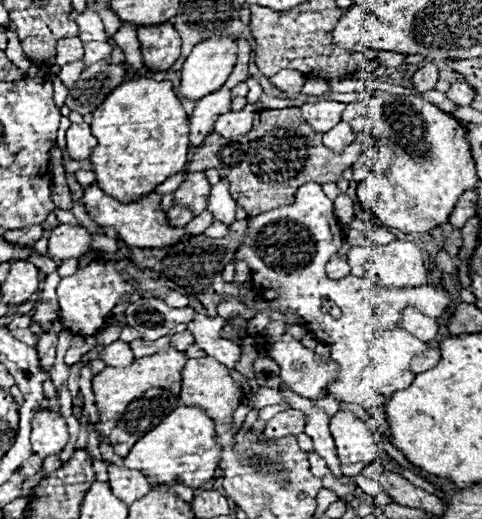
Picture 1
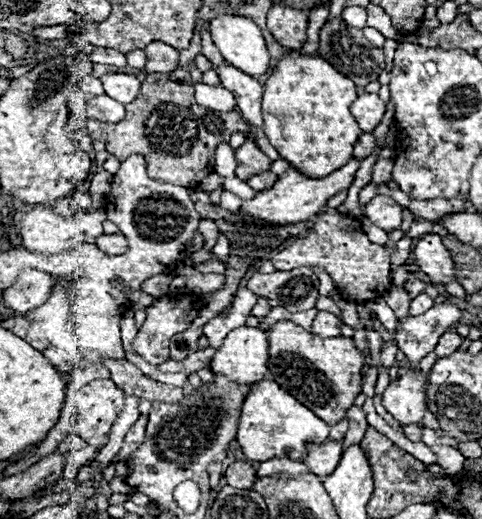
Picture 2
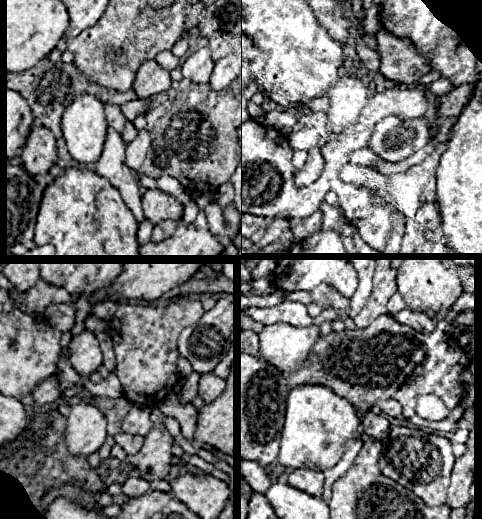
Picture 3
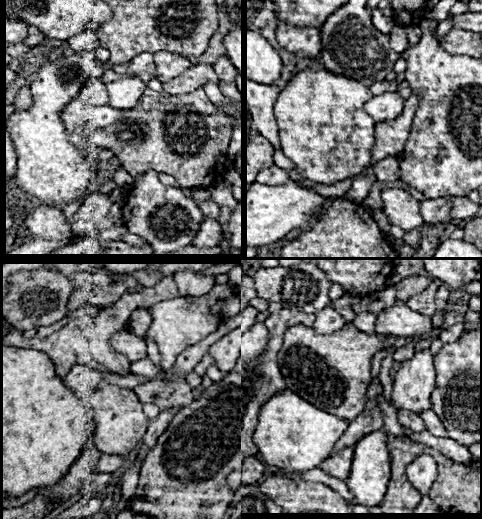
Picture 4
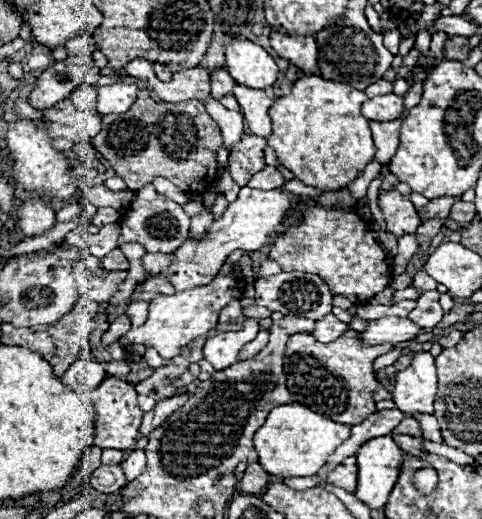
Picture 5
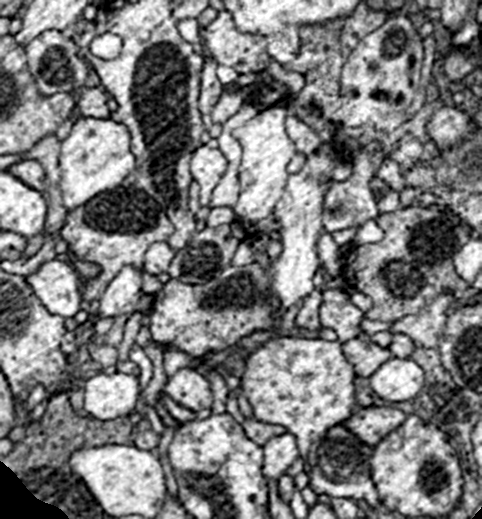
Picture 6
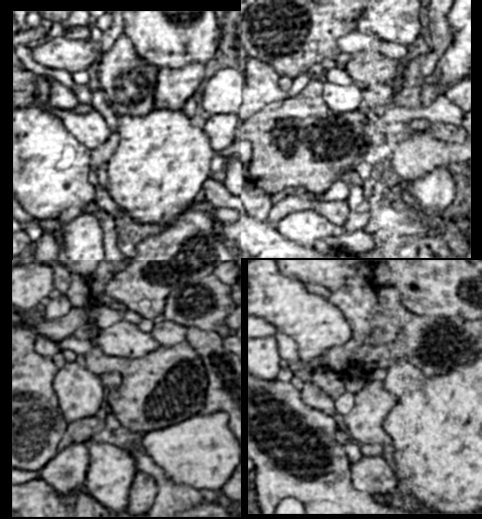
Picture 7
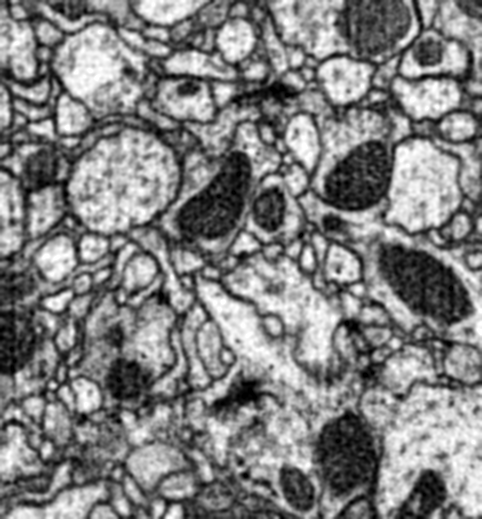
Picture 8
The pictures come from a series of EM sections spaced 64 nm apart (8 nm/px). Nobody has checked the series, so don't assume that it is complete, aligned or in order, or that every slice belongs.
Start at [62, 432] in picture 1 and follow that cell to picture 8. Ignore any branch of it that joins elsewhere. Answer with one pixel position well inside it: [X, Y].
[344, 79]

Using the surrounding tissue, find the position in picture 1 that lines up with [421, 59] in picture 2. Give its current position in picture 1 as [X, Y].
[25, 90]

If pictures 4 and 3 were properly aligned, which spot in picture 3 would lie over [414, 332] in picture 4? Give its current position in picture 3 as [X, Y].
[161, 456]

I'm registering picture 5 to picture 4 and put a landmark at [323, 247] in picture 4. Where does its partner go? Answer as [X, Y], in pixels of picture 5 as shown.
[317, 250]

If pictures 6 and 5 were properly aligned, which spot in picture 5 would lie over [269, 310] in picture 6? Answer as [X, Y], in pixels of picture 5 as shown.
[288, 210]

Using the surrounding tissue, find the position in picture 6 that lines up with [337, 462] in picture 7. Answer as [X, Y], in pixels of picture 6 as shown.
[175, 41]

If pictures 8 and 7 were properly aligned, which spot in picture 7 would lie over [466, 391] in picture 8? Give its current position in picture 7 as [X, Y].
[398, 471]

